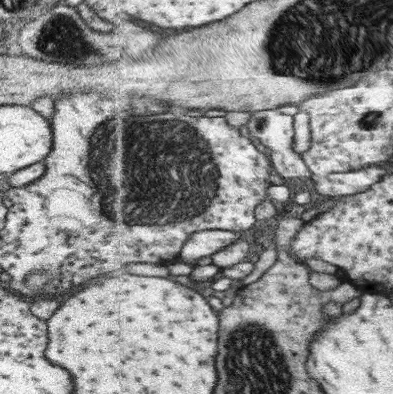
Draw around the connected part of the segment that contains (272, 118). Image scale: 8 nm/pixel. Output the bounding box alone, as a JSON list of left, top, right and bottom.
[246,110,311,178]

